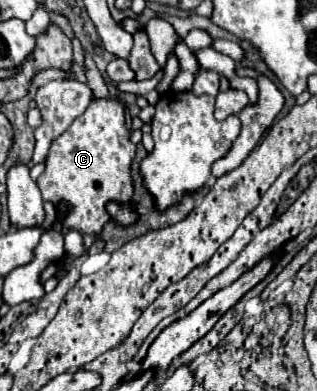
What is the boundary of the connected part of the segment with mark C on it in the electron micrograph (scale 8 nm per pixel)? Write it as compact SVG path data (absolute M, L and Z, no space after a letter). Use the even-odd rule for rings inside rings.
M113 98L93 100L89 108L53 140L45 160L45 172L37 178L37 186L43 194L43 200L67 202L69 214L63 220L63 232L77 230L81 234L99 234L103 224L109 220L105 204L109 200L131 200L133 156L135 144L131 144L129 130L125 128L123 104Z

